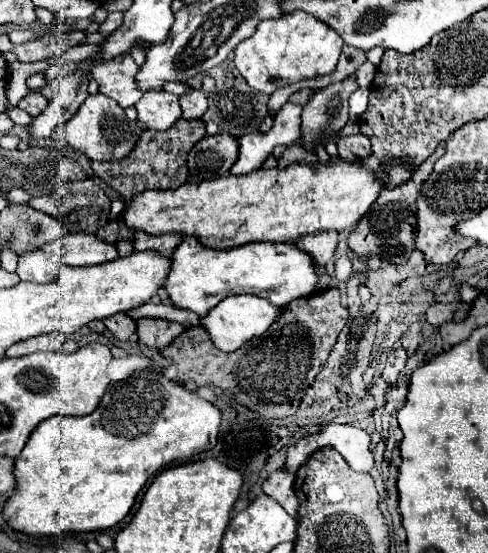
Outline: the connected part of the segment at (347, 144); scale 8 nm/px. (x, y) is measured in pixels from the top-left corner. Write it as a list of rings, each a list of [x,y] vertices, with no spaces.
[[[361,133],[351,135],[351,137],[341,137],[335,143],[337,143],[337,149],[339,149],[339,157],[343,161],[349,161],[349,163],[361,161],[361,159],[371,155],[371,143]]]

